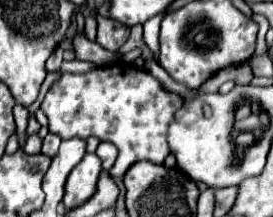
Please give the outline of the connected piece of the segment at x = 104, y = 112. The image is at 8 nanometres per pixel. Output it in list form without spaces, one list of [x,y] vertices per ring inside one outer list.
[[[117,63],[95,67],[87,73],[61,73],[41,103],[41,109],[49,119],[49,129],[43,126],[38,134],[42,139],[51,131],[61,139],[87,139],[95,135],[101,141],[111,141],[119,149],[119,157],[109,173],[111,177],[123,177],[137,161],[165,161],[169,155],[165,133],[181,105],[183,99],[177,93],[167,91],[151,73],[133,65]]]

